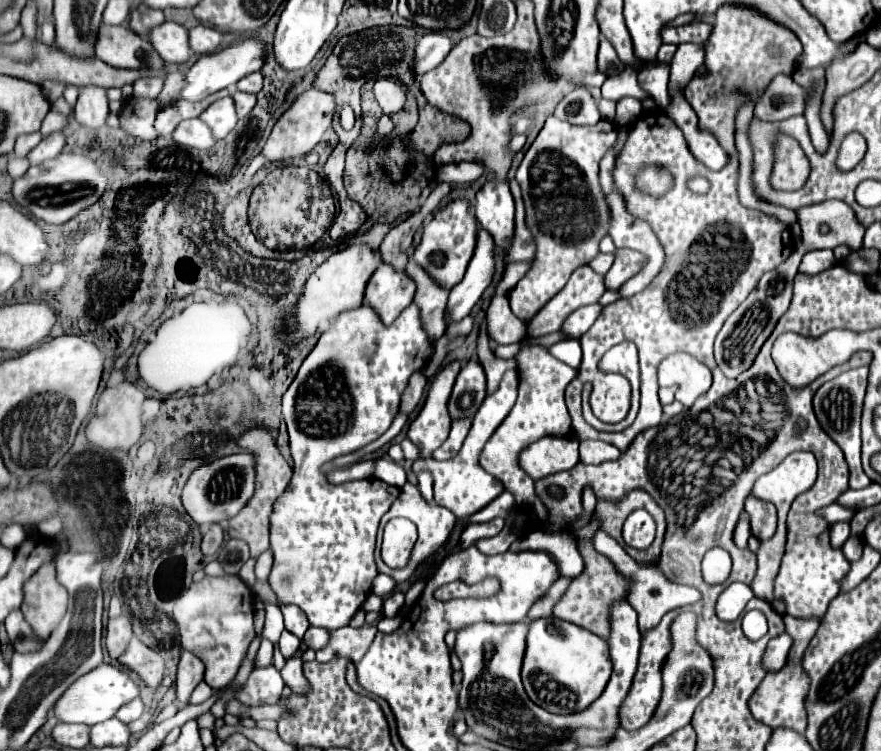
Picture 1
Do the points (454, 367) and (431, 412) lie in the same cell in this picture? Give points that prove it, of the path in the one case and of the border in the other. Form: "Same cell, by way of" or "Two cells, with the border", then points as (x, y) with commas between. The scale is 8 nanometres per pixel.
Same cell, by way of (440, 390)

